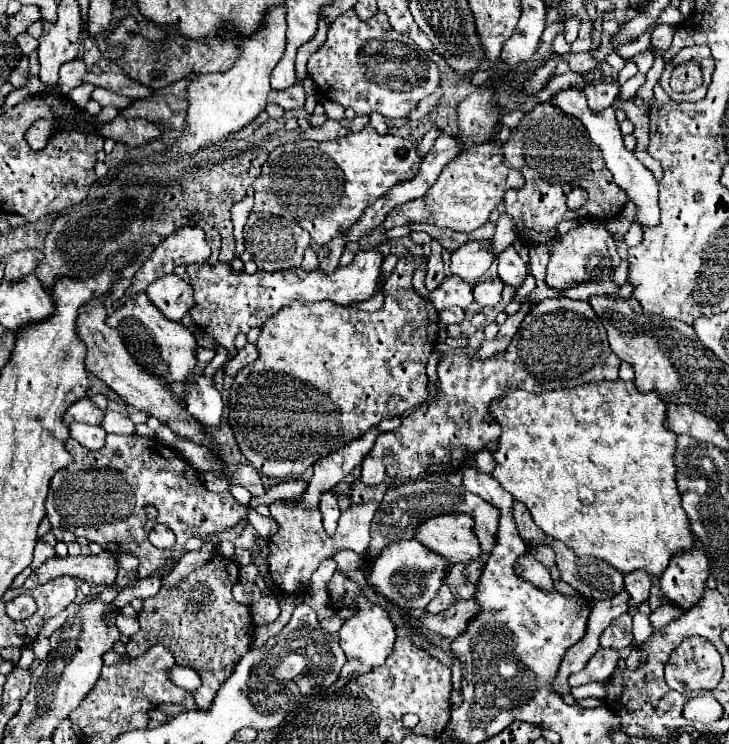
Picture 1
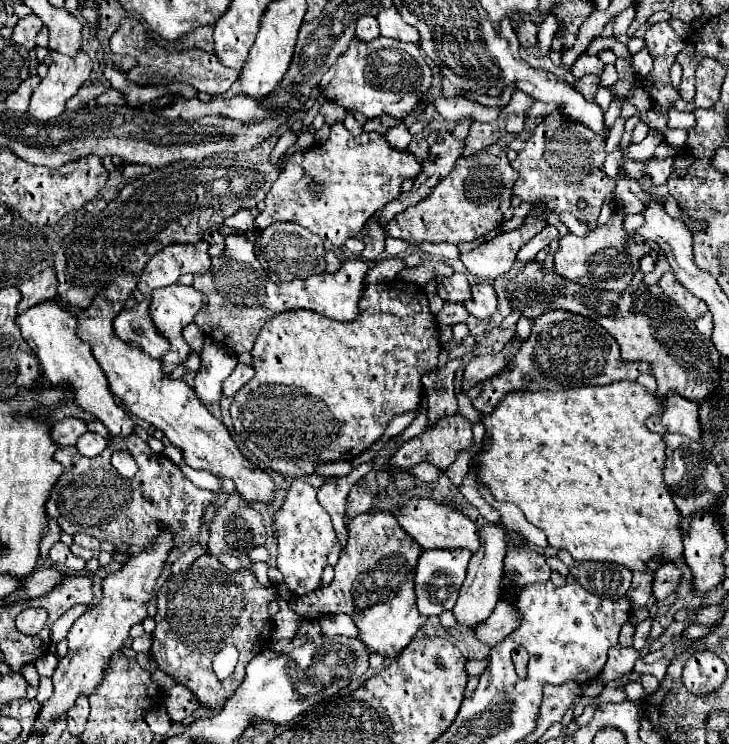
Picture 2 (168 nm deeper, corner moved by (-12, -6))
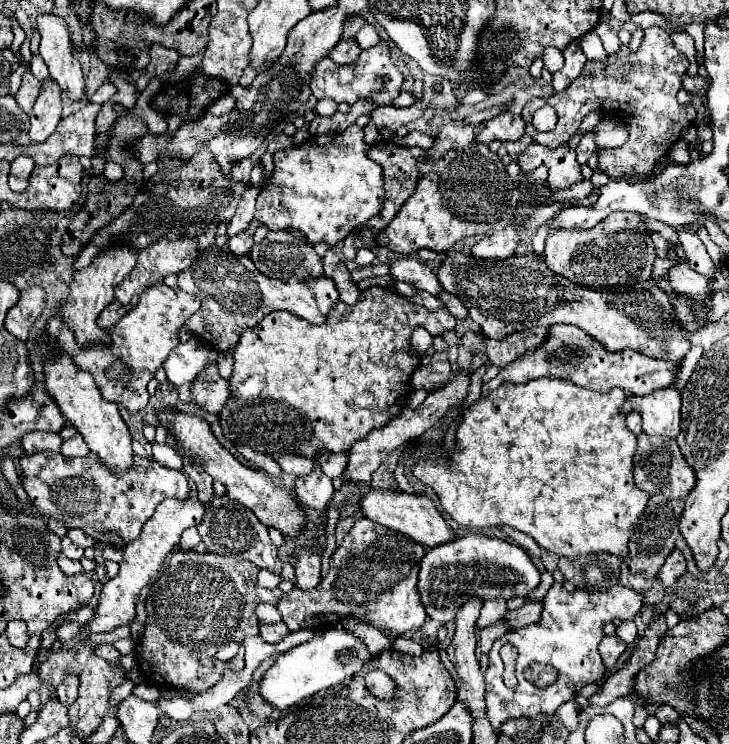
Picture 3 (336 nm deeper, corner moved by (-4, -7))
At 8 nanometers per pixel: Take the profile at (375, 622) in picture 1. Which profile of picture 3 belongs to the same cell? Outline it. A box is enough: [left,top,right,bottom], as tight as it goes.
[276,517,426,635]

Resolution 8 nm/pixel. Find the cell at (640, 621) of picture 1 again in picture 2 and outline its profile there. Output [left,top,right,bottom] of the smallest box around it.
[634,620,652,650]

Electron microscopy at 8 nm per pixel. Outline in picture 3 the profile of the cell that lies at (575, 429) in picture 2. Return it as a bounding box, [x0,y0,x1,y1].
[414,379,650,561]

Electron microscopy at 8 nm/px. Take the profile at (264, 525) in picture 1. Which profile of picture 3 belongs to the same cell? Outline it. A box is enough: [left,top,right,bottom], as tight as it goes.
[152,443,184,471]

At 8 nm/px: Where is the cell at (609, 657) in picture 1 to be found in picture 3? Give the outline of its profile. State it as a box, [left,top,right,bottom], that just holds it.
[600,637,626,669]

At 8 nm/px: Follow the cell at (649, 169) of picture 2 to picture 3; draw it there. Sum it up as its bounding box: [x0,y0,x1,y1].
[522,27,696,181]

